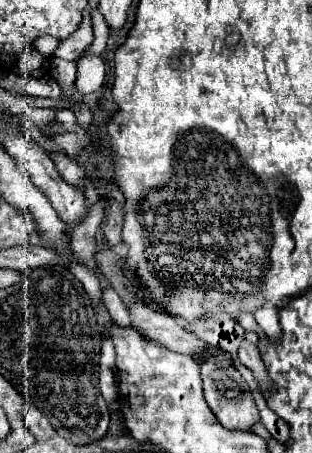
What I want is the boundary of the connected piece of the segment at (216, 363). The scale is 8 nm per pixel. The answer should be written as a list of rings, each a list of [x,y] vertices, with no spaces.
[[[221,355],[211,357],[209,361],[201,363],[201,377],[203,377],[203,391],[205,391],[205,401],[209,403],[211,411],[219,419],[219,423],[227,429],[233,431],[251,431],[255,423],[261,421],[257,403],[253,399],[253,393],[241,373],[233,367],[233,363]]]

